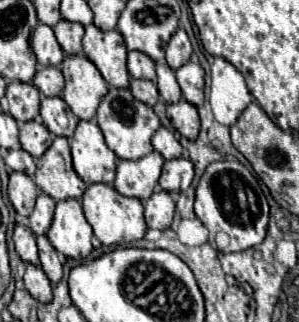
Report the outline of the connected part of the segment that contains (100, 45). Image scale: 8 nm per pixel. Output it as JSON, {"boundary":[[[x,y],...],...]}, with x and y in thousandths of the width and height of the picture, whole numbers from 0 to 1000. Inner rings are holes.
{"boundary":[[[294,75],[288,106],[274,118],[281,168],[321,199],[334,230],[368,267],[428,273],[435,230],[421,211],[421,161],[415,118],[395,93],[334,93],[314,75]]]}

